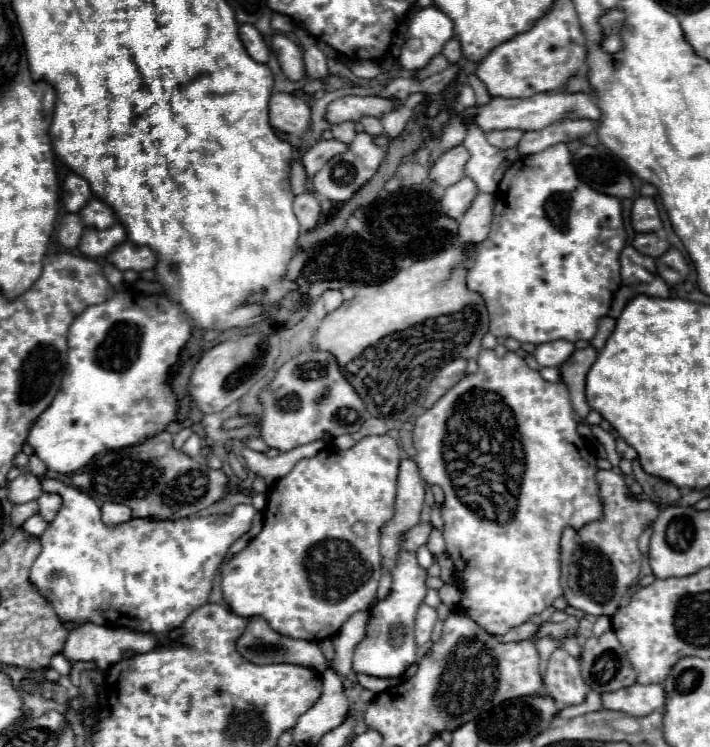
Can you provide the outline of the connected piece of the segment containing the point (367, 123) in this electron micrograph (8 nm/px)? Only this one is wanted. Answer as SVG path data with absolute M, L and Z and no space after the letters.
M362 117L362 119L360 119L360 125L364 127L364 131L366 131L368 135L380 135L380 133L386 133L378 117Z

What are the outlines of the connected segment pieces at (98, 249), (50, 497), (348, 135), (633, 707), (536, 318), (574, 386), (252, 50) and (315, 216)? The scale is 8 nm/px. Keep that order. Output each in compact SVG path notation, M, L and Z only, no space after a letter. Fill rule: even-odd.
M116 223L108 229L102 229L102 231L100 229L86 229L80 239L78 251L86 257L92 257L92 259L104 259L122 241L126 241L126 231L120 223Z
M44 493L40 499L38 499L38 505L40 505L40 515L50 523L56 513L58 513L58 507L60 507L60 495L58 493Z
M340 123L340 125L334 125L332 127L332 135L334 135L334 139L338 139L338 141L344 141L344 143L350 143L354 137L356 137L356 127L354 127L354 123Z
M630 685L628 689L620 689L616 693L602 695L604 709L624 711L634 717L644 717L660 707L664 707L664 687L662 685Z
M564 143L552 145L540 153L534 155L526 155L522 159L518 159L504 175L506 187L498 189L498 199L494 205L494 219L492 219L492 229L486 237L486 241L480 243L478 253L474 257L474 263L468 271L468 287L476 293L480 293L486 299L488 305L488 313L490 313L490 333L494 333L496 337L512 337L520 343L532 343L532 345L540 345L540 343L550 343L550 341L558 341L558 339L566 339L566 341L578 341L578 339L586 339L592 341L592 337L596 335L598 329L598 321L608 313L614 293L620 287L620 251L626 245L626 229L624 229L624 221L622 221L622 205L616 197L608 197L604 193L596 193L594 189L590 189L588 185L584 185L578 177L576 171L572 167L572 153L568 151L568 147Z
M586 347L586 349L576 349L572 353L572 357L560 367L562 371L562 379L570 389L570 399L572 399L572 407L574 411L586 419L586 415L590 413L590 405L586 401L584 389L586 389L586 373L592 367L592 363L596 361L598 351L594 347Z
M240 25L240 39L248 51L248 55L258 61L258 63L268 63L268 57L270 57L270 49L268 45L264 43L260 31L254 27L254 25Z
M298 195L294 199L294 213L302 225L302 231L312 231L316 225L318 225L318 219L320 219L320 201L314 197L314 195Z

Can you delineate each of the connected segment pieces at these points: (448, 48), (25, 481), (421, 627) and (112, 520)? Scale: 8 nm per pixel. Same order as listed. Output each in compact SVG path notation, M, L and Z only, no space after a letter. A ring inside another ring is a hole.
M452 39L452 41L448 41L446 45L444 45L444 49L442 49L442 55L454 65L454 63L458 63L460 61L460 57L462 57L462 51L460 51L460 43L456 41L456 39Z
M30 471L18 475L14 481L8 483L8 489L10 489L10 501L14 505L18 503L28 503L28 501L34 501L42 495L42 485L40 485L40 479L36 475L32 475Z
M420 605L418 615L416 615L416 643L418 645L424 645L426 641L430 641L436 621L438 621L436 609L432 609L428 605Z
M104 503L102 505L102 521L104 525L120 525L132 519L132 511L120 503Z

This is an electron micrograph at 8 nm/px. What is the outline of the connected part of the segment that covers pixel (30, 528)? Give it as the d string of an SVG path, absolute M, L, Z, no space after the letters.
M40 515L30 517L30 519L22 525L22 529L24 529L24 531L28 531L30 535L36 535L36 537L42 537L42 533L46 531L46 527L48 527L48 523L46 523Z

